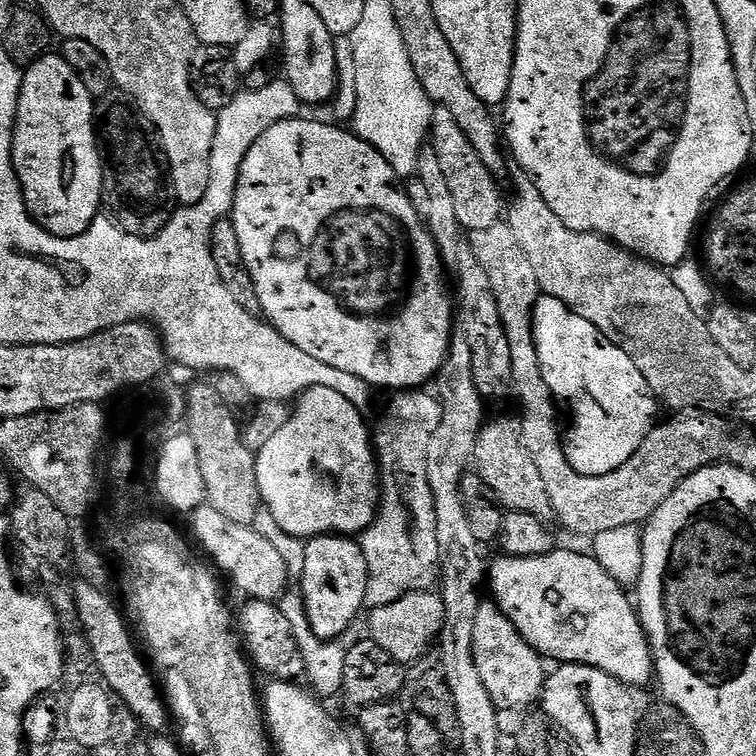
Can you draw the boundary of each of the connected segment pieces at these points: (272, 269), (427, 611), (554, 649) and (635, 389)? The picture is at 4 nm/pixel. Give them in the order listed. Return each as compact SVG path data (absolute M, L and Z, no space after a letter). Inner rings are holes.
M297 118L295 120L283 120L274 126L270 126L270 130L266 130L258 138L258 142L254 142L254 146L250 146L250 150L246 154L246 158L242 158L242 166L238 170L238 184L236 193L234 194L234 202L230 219L234 226L234 234L236 241L240 247L240 253L244 259L246 270L250 274L250 278L254 282L254 290L258 294L258 302L263 319L267 321L271 327L282 334L282 338L286 338L294 346L298 346L298 350L306 350L306 354L310 354L310 358L318 358L318 362L326 362L326 366L335 366L337 370L346 370L346 374L354 374L354 378L362 378L362 382L366 382L373 389L392 388L391 390L420 390L425 387L424 384L433 379L439 372L442 362L448 356L448 344L452 341L452 333L454 331L454 296L450 291L450 280L444 277L446 265L444 257L441 256L438 246L434 242L434 238L428 233L428 229L424 226L424 221L420 219L419 211L413 207L405 189L398 183L396 172L390 166L390 162L386 162L386 158L382 158L382 154L378 154L378 150L374 150L374 146L370 146L370 142L366 142L362 138L358 138L356 133L347 127L335 128L332 124L323 124L320 120L304 120L305 118Z
M436 590L411 592L386 606L371 609L367 616L370 639L400 664L412 666L425 659L428 647L437 643L440 631L444 629L444 597Z
M553 550L544 556L522 558L521 556L501 555L501 560L491 561L487 579L492 584L494 602L507 615L521 632L529 646L549 661L560 664L585 664L591 668L610 674L623 684L652 684L654 661L652 648L648 645L648 635L640 625L640 613L626 593L625 585L619 584L595 556L580 552L559 552Z
M542 294L537 298L532 329L546 386L550 386L553 396L568 400L572 407L572 429L567 429L564 440L570 466L578 474L591 476L627 466L658 420L658 401L646 378L642 378L642 370L630 362L630 354L614 346L586 318L574 314L553 296Z

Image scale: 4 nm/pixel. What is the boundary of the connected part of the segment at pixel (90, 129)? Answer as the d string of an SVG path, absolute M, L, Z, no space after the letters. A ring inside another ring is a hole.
M59 54L42 55L34 63L27 65L23 69L18 110L16 111L16 125L12 131L12 165L16 171L16 177L20 183L20 189L24 195L24 204L28 207L28 212L31 214L33 220L43 226L50 234L61 236L64 240L81 236L101 215L102 201L104 199L104 179L102 178L102 166L100 165L100 148L96 143L94 98L86 90L86 86L82 86L82 78L78 78L78 74L74 74L74 70L70 70L70 62L66 62L64 57Z

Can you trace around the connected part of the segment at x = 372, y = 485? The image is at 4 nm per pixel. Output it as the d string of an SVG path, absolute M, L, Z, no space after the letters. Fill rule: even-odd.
M314 386L310 390L300 393L295 404L294 411L289 415L286 426L282 426L282 430L278 430L278 434L274 434L274 438L270 438L270 442L266 442L266 446L262 446L262 450L256 453L258 490L263 507L274 516L274 522L278 522L278 526L282 530L286 530L286 534L296 536L299 540L305 542L311 540L314 536L355 537L357 534L365 532L371 526L372 521L376 519L380 510L380 494L382 491L374 451L374 440L370 435L369 425L368 428L364 425L365 413L361 409L355 408L346 398L342 398L342 394L338 394L338 390L330 390L330 386Z

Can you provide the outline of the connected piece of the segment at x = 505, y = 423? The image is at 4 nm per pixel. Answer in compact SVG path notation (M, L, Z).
M489 419L478 434L478 442L474 446L471 463L474 465L475 475L482 478L484 488L491 493L495 503L501 509L522 514L534 514L543 521L547 521L552 516L550 494L546 494L542 474L538 474L538 466L534 466L534 458L530 458L526 446L522 442L515 419Z

